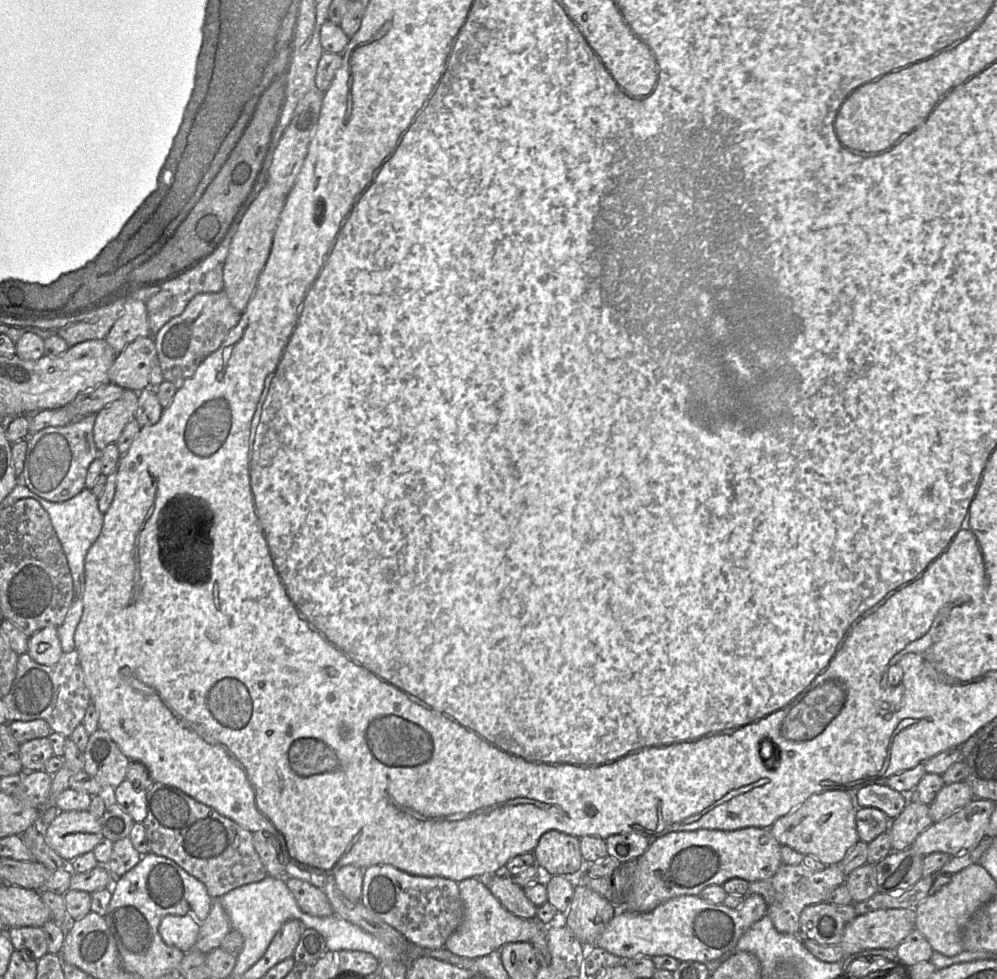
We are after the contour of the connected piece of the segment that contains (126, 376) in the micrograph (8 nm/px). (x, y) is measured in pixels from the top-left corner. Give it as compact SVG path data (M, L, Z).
M153 337L137 338L116 355L108 372L109 383L134 392L150 388L150 372L157 360Z

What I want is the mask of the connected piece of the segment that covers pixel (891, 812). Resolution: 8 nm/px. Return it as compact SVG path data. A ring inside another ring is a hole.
M869 785L857 793L857 806L874 807L885 813L891 821L897 818L909 801L909 796L888 786Z

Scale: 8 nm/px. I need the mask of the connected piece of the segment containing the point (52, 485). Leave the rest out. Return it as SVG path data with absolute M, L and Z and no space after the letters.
M90 414L66 426L46 427L30 434L19 482L50 502L65 502L85 489L88 469L95 459L100 458L93 438L95 418L96 414Z

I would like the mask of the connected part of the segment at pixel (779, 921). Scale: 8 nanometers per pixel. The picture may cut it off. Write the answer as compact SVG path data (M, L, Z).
M781 864L772 877L751 882L749 894L761 895L767 904L767 915L775 929L783 934L800 934L800 914L807 906L826 902L830 892L845 883L846 876L838 865L826 866L821 871L812 871L805 866Z

